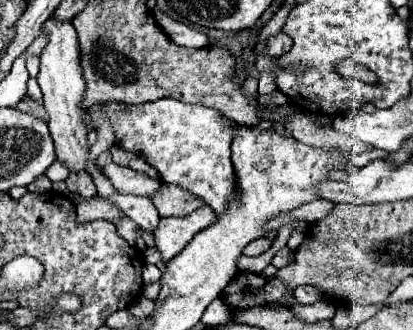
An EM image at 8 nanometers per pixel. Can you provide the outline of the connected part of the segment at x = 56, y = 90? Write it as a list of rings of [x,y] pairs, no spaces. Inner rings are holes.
[[[50,16],[44,22],[44,30],[48,34],[48,44],[40,54],[40,72],[38,72],[38,84],[44,98],[44,108],[48,112],[48,128],[56,146],[56,156],[60,162],[66,162],[66,166],[72,172],[86,170],[88,160],[88,146],[86,146],[86,126],[84,126],[84,108],[80,106],[86,82],[80,70],[80,48],[78,48],[78,36],[74,26],[68,22],[60,22],[54,16]]]

